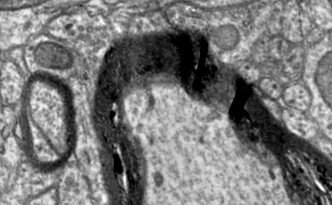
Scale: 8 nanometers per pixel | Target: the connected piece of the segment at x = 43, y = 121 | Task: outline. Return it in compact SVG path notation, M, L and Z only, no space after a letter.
M36 81L31 86L29 112L59 153L52 162L65 159L72 149L74 138L73 105L69 95L55 86Z

